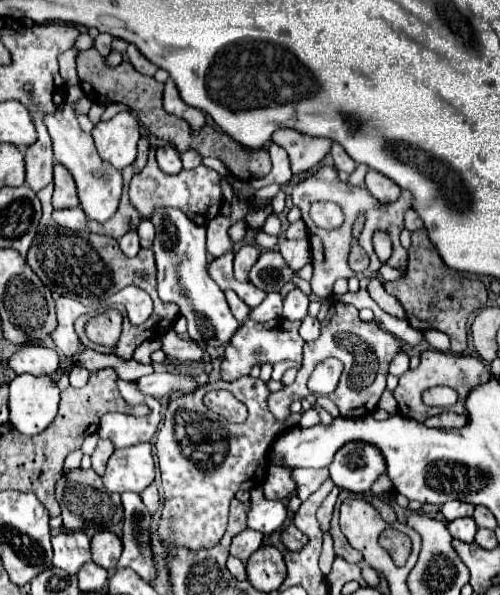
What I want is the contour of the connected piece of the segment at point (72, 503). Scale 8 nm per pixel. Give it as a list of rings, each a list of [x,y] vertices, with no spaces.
[[[75,469],[59,477],[55,485],[55,497],[61,505],[63,527],[69,531],[85,531],[89,535],[111,529],[123,519],[123,507],[119,493],[109,493],[101,481],[101,477],[93,469]]]

